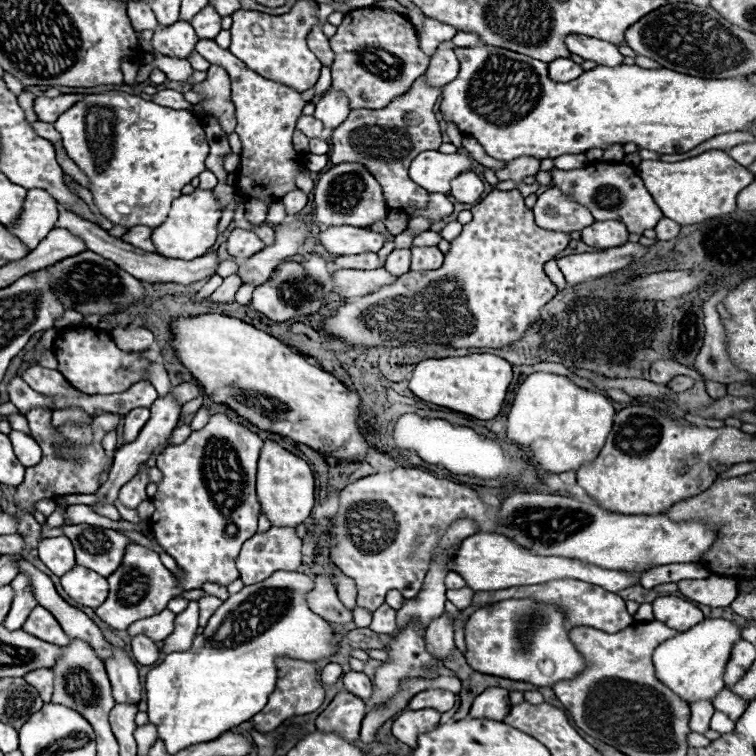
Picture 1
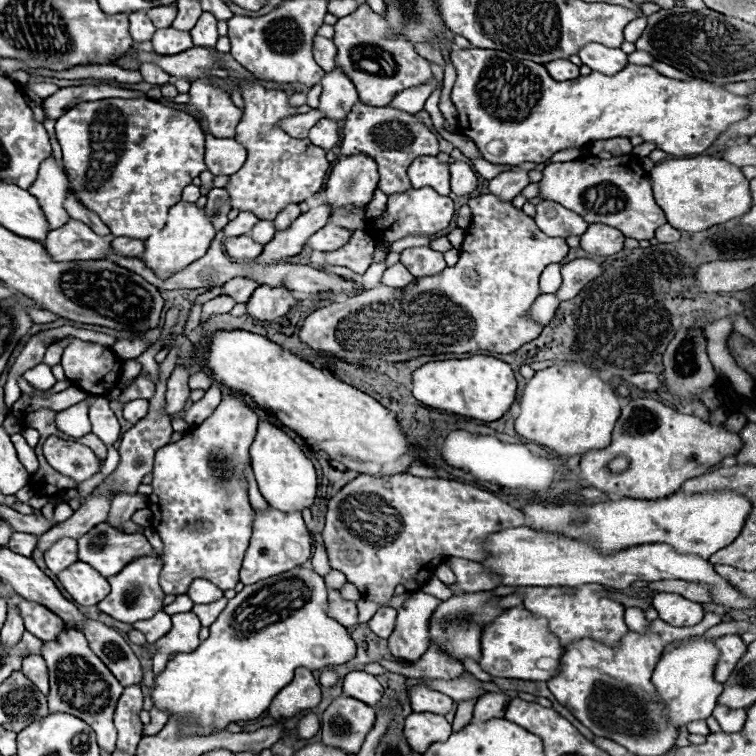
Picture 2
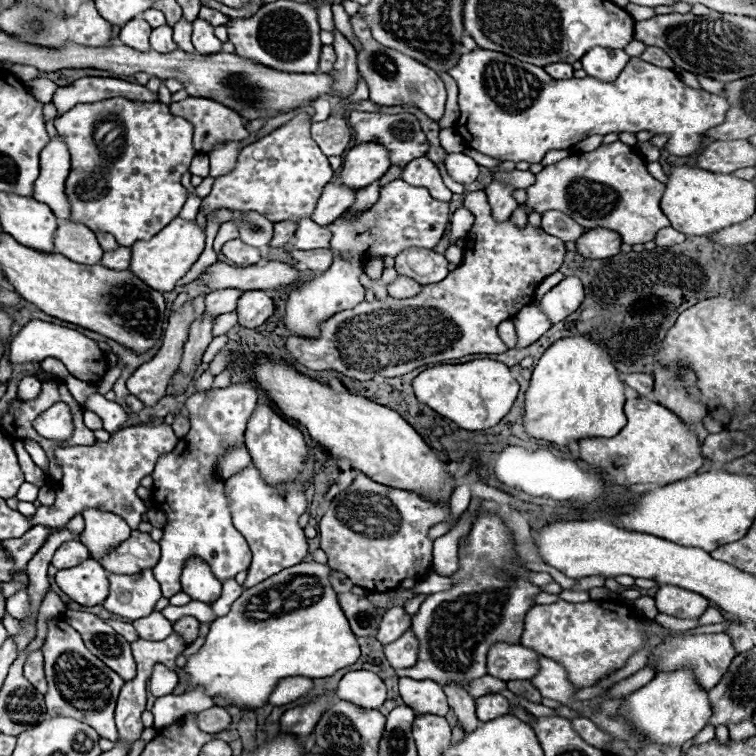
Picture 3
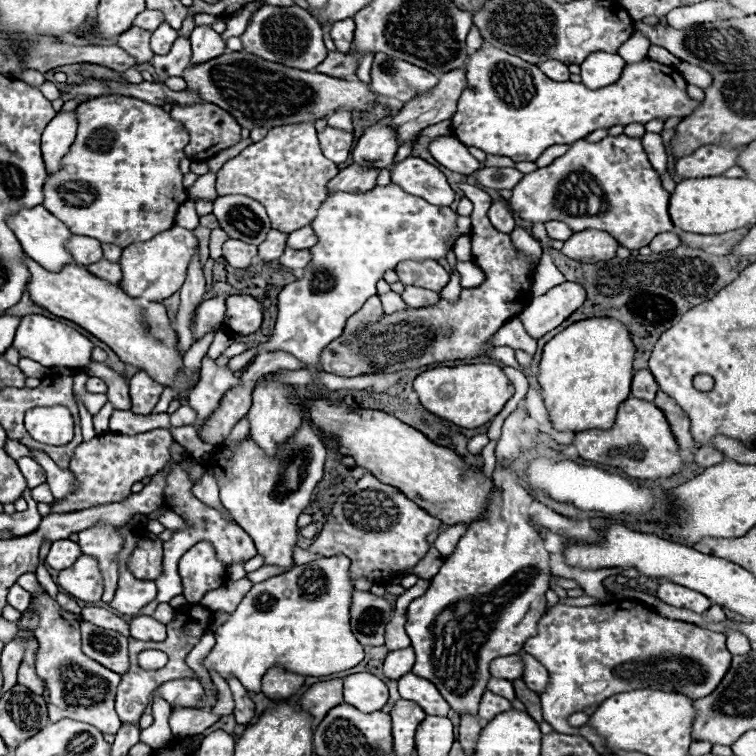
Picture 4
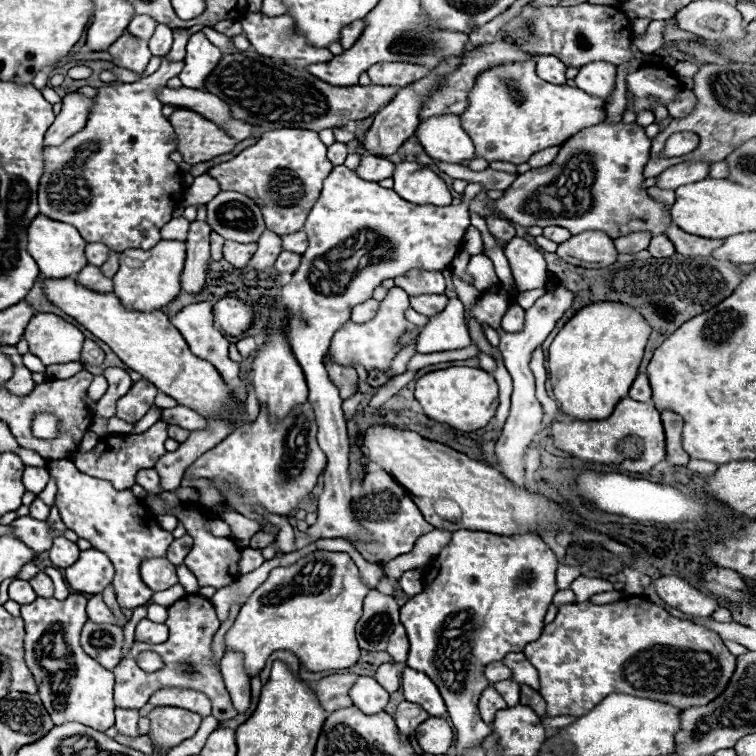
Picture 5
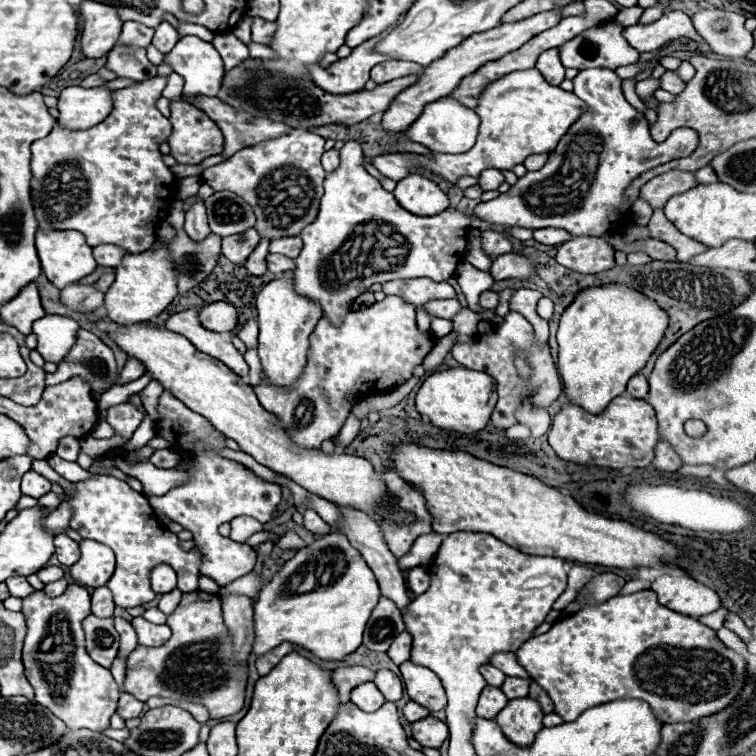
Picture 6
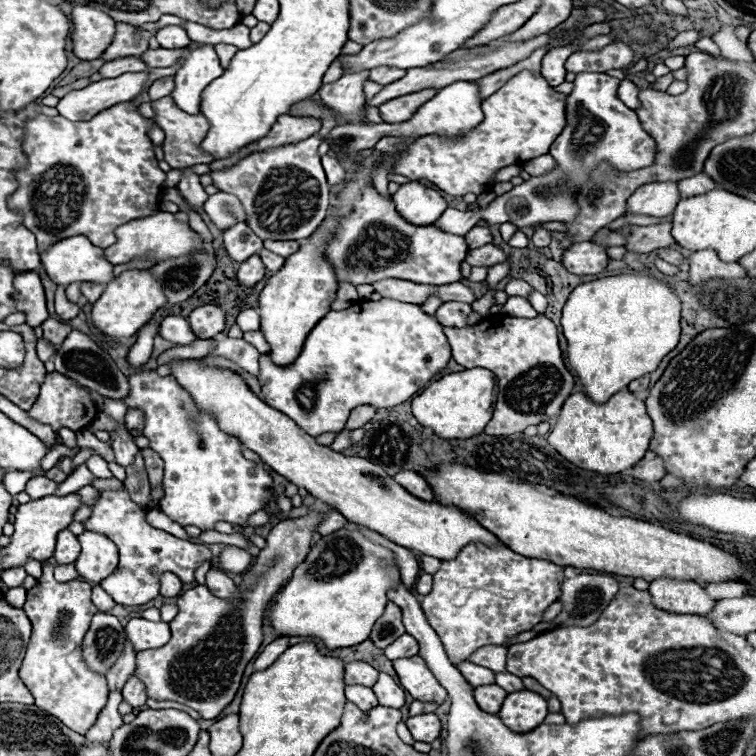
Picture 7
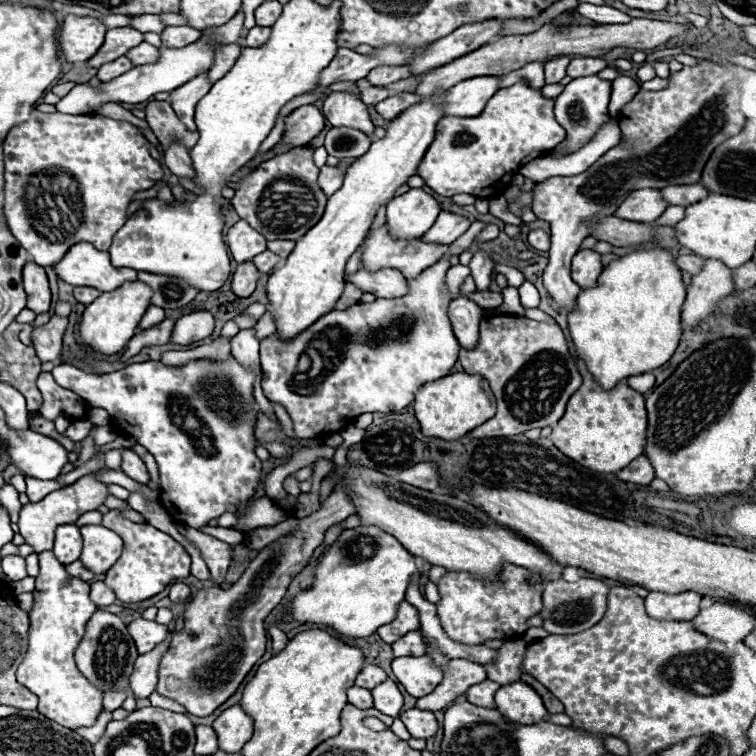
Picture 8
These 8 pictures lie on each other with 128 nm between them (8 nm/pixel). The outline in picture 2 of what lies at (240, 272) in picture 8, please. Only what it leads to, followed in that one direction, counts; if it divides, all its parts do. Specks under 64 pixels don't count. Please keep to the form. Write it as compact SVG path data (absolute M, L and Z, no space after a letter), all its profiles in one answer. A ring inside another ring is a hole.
M288 204L288 206L284 206L284 208L278 212L278 216L274 218L276 230L286 230L300 214L302 214L302 210L300 210L298 204Z

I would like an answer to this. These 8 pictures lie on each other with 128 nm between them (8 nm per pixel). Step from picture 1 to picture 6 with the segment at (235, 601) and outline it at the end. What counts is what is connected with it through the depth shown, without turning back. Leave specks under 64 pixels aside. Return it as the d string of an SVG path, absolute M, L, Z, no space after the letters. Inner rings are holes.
M330 532L328 536L314 540L308 548L302 548L296 552L294 558L284 562L280 570L274 574L274 578L260 590L258 602L254 602L254 642L252 652L256 658L264 656L266 652L274 650L274 646L280 646L282 642L292 642L304 650L310 650L320 660L344 660L350 656L360 644L362 644L362 632L370 618L372 608L376 606L380 598L378 582L372 574L372 570L366 566L360 552L350 546L348 538L340 532ZM314 578L314 586L308 592L300 592L300 586L304 580Z

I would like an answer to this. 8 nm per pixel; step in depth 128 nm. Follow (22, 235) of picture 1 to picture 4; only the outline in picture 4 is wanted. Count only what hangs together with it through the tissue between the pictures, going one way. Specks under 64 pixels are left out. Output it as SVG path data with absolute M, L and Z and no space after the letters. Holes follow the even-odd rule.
M74 112L58 114L42 134L42 156L48 176L60 170L60 160L68 154L70 144L76 134L76 116Z

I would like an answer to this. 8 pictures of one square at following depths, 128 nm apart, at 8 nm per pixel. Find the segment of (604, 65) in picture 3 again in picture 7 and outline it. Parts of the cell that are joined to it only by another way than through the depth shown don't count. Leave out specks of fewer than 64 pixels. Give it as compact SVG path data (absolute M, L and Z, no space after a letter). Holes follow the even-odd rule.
M604 72L576 74L574 90L568 94L566 104L566 128L556 138L550 152L556 160L556 168L542 176L532 176L520 186L514 186L510 192L492 200L486 208L466 212L448 208L438 218L438 226L444 232L464 236L480 220L486 220L490 226L510 222L518 228L538 228L546 222L572 222L580 210L574 196L584 184L592 180L592 172L598 164L606 162L614 172L632 172L644 166L652 166L656 160L656 142L642 130L638 114L624 106L624 102L618 98L618 86L620 80Z

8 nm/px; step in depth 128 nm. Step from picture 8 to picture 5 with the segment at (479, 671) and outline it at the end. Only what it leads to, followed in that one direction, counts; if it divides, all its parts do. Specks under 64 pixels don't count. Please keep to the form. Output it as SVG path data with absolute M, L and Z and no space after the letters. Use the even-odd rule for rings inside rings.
M490 662L490 664L486 666L484 674L486 674L486 678L488 678L490 682L498 682L500 678L512 678L512 670L510 670L504 662ZM400 702L398 706L396 706L396 716L394 716L394 720L396 720L396 726L398 726L398 730L406 736L406 738L410 738L412 734L414 734L414 730L420 726L420 722L424 722L428 718L428 714L418 706L418 704L414 704L414 702Z

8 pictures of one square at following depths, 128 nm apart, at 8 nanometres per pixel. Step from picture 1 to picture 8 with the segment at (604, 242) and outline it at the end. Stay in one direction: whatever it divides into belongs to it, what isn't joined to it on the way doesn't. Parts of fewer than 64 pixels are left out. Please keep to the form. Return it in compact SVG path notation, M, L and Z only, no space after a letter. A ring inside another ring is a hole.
M578 250L572 258L572 278L582 288L596 286L596 280L602 274L602 270L604 264L600 260L600 254L594 250Z

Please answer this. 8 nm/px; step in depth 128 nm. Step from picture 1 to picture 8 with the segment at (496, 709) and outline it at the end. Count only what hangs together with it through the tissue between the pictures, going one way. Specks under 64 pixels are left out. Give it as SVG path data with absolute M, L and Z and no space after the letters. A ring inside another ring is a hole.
M484 680L480 684L474 684L466 690L466 698L468 702L476 704L476 706L482 706L482 708L496 708L494 704L494 694L500 690L500 684L496 682L490 682L490 680Z

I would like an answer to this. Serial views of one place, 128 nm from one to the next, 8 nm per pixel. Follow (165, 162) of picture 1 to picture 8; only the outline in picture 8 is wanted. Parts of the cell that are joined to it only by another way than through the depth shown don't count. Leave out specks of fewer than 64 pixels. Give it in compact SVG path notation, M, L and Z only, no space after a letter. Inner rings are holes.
M32 110L30 118L14 126L4 142L4 214L14 238L32 254L32 260L40 266L54 266L72 244L82 240L100 250L108 250L112 234L126 222L126 208L132 202L132 196L152 188L162 176L164 170L160 162L150 156L150 142L130 122L112 120L98 112L72 116Z

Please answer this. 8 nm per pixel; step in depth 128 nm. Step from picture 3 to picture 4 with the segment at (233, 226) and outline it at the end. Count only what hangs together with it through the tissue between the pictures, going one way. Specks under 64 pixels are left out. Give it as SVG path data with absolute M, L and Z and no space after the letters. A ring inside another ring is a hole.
M214 228L210 234L210 258L218 260L222 256L222 244L228 240L230 236L222 230L222 228Z

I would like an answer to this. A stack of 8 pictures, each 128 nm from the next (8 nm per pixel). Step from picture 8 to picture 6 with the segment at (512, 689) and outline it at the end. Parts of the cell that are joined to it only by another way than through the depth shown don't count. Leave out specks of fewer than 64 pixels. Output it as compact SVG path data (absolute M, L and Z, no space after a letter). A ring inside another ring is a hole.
M532 698L510 700L496 716L496 724L502 728L504 736L516 746L528 746L536 740L542 726L542 708Z

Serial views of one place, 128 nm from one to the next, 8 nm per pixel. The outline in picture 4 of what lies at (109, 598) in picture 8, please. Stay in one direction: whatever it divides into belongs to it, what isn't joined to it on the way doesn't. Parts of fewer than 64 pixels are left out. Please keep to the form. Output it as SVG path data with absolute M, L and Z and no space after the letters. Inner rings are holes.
M88 606L82 610L82 618L84 620L90 620L92 624L100 626L100 628L108 628L108 630L116 630L124 636L128 636L128 622L124 622L122 618L118 618L116 614L104 610L104 608L98 608L98 606Z

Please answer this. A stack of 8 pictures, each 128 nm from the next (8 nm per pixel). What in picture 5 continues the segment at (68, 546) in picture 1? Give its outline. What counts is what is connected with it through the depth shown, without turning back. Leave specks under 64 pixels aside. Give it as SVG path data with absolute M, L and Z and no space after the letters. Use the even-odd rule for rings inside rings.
M64 536L54 538L54 544L50 548L50 560L56 568L68 568L72 566L80 556L80 550L76 546L76 542L66 540Z

